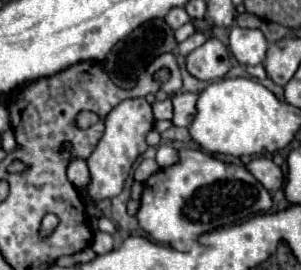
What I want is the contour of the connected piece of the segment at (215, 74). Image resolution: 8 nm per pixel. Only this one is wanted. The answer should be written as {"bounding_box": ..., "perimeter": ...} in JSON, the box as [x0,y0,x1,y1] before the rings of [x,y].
{"bounding_box":[186,37,230,81],"perimeter":[[[210,37],[204,45],[194,49],[186,57],[186,69],[192,77],[200,81],[214,81],[222,79],[230,69],[228,49],[222,41]]]}

